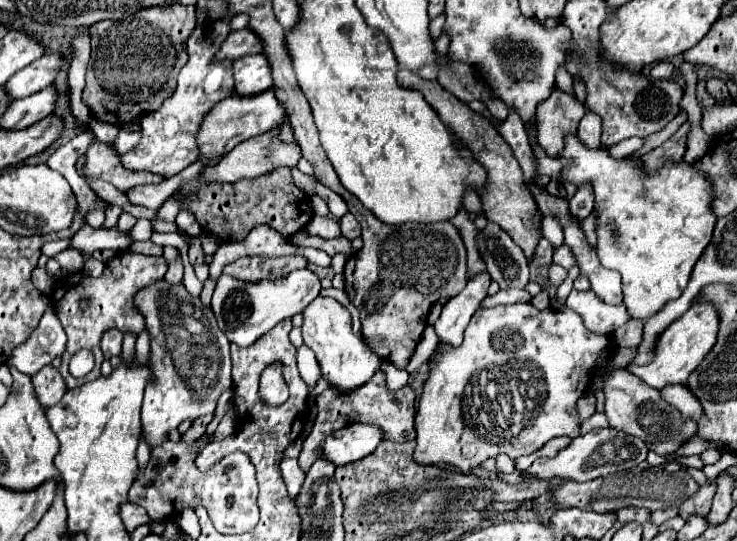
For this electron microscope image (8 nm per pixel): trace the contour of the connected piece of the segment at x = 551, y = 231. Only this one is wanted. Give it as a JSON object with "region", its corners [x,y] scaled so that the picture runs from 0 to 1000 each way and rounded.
{"region":[[[742,397],[737,405],[737,423],[734,423],[737,438],[745,442],[753,457],[758,457],[764,449],[764,420],[758,416],[758,405],[753,397]]]}

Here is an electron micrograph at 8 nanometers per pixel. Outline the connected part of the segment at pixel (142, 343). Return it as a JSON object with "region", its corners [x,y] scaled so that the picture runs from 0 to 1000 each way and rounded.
{"region":[[[194,612],[186,623],[183,645],[186,645],[186,664],[191,664],[189,671],[199,671],[199,664],[202,664],[202,616],[199,612]]]}

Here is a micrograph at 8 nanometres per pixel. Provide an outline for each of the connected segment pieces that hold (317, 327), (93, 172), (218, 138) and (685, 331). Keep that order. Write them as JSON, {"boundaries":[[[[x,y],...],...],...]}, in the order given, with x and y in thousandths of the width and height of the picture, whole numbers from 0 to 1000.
{"boundaries":[[[[444,549],[419,560],[417,571],[411,575],[408,608],[414,638],[422,641],[430,656],[436,693],[446,704],[449,715],[457,719],[457,726],[476,726],[479,719],[487,719],[487,712],[495,712],[517,675],[517,664],[509,660],[509,652],[498,641],[498,634],[484,619],[479,619],[474,575],[455,553]]],[[[132,257],[123,264],[123,275],[118,275],[115,287],[118,287],[115,320],[126,331],[142,331],[164,353],[175,353],[186,342],[213,338],[208,331],[216,331],[210,320],[199,320],[199,316],[178,320],[178,316],[167,312],[159,279],[151,272],[142,272],[142,264],[137,264]]],[[[370,165],[343,176],[343,179],[322,179],[322,176],[308,179],[303,187],[297,187],[297,194],[292,194],[292,201],[286,201],[286,209],[278,216],[278,224],[270,235],[270,246],[267,246],[270,294],[294,294],[294,290],[311,283],[327,261],[354,250],[362,238],[370,238],[373,231],[381,231],[387,224],[389,224],[387,201],[373,183]]],[[[954,560],[954,564],[938,564],[929,582],[924,582],[919,593],[913,593],[900,619],[894,619],[889,634],[889,664],[881,675],[851,675],[853,689],[862,697],[872,701],[881,715],[900,719],[905,712],[916,708],[929,708],[938,686],[951,671],[951,664],[965,649],[970,638],[970,623],[976,612],[976,582],[967,564]]]]}

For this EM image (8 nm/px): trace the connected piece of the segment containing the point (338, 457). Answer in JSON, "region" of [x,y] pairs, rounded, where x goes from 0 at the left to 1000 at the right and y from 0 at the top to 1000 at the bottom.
{"region":[[[476,782],[449,800],[449,808],[441,808],[438,823],[433,826],[433,845],[463,863],[506,837],[517,811],[520,797],[512,786]]]}

